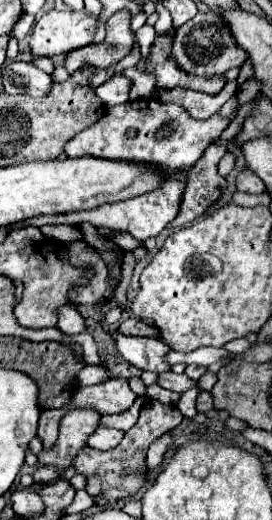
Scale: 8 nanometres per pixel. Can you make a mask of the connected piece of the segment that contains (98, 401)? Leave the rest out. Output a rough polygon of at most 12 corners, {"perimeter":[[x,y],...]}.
{"perimeter":[[124,378],[78,388],[70,408],[90,406],[118,414],[136,394]]}

